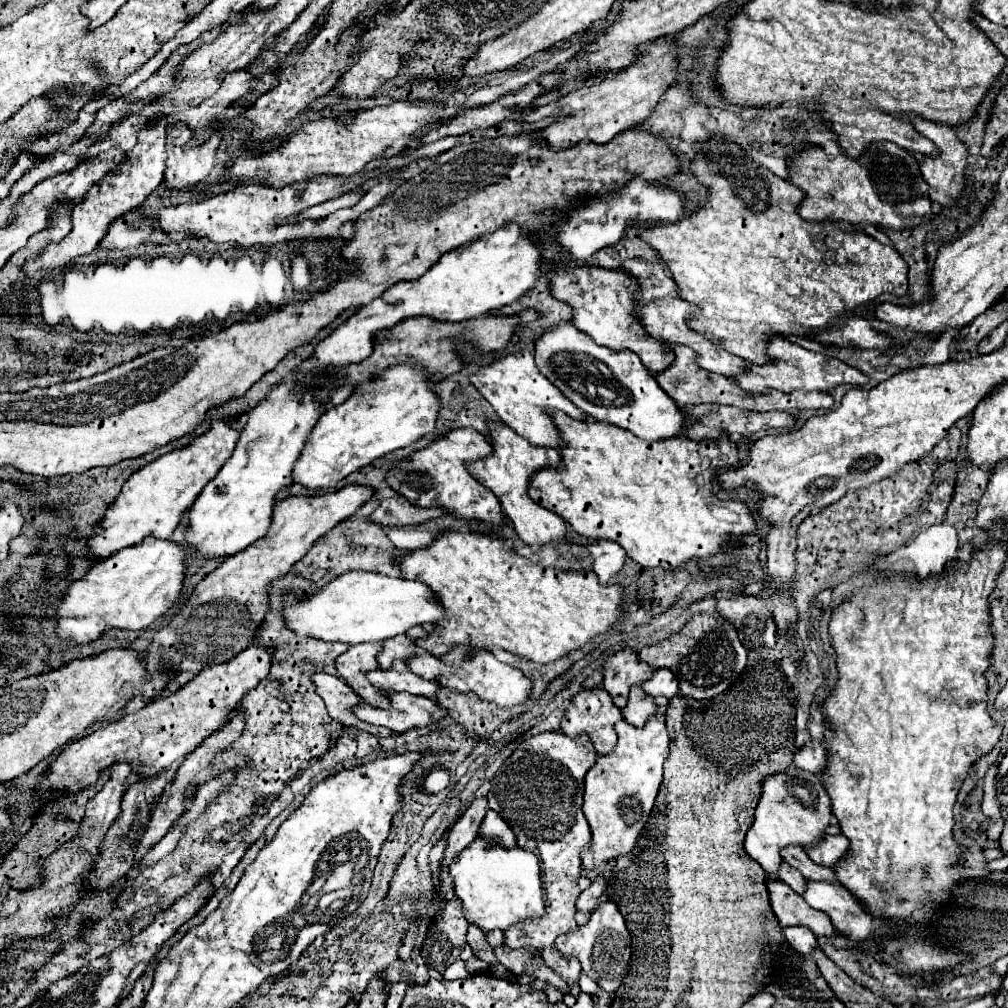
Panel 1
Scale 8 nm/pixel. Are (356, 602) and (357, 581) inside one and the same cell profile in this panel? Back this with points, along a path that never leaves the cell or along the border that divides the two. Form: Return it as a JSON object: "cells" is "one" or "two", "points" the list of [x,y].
{"cells":"one","points":[[357,592]]}

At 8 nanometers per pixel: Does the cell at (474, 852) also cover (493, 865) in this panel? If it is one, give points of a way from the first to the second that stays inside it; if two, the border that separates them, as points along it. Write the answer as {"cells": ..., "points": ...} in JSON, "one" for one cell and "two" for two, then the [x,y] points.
{"cells":"one","points":[[492,865]]}

